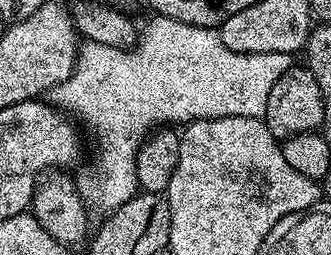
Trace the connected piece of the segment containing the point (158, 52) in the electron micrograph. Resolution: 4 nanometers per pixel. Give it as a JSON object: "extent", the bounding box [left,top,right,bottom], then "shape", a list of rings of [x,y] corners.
{"extent":[50,17,293,213],"shape":[[[152,17],[148,28],[145,31],[143,28],[136,43],[127,49],[91,41],[81,42],[70,77],[52,88],[50,102],[79,121],[82,127],[84,122],[85,129],[96,142],[92,164],[76,179],[76,187],[85,204],[92,209],[97,207],[103,213],[111,213],[138,194],[136,158],[154,129],[165,125],[187,125],[195,119],[239,115],[263,119],[266,97],[270,97],[274,81],[278,81],[278,77],[282,77],[282,73],[289,71],[293,65],[293,56],[286,53],[234,53],[234,49],[226,49],[226,45],[222,45],[219,30],[186,25],[177,19],[163,17]]]}

